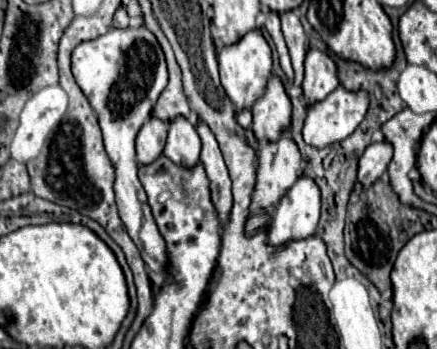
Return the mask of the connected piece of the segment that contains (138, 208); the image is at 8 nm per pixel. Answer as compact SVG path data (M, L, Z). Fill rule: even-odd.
M111 27L105 35L79 43L71 55L71 67L77 85L81 87L81 91L85 93L85 97L97 113L103 131L105 151L115 167L115 195L119 215L133 243L139 247L149 271L153 271L161 279L169 279L169 253L165 251L165 239L157 229L151 207L147 203L145 189L141 187L141 181L137 177L139 163L135 159L135 137L143 127L145 119L151 117L153 105L167 85L165 55L155 35L147 27ZM89 55L93 55L91 61Z

